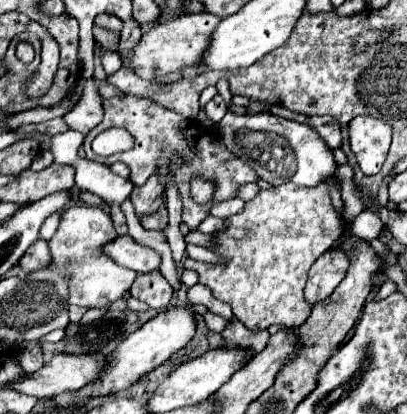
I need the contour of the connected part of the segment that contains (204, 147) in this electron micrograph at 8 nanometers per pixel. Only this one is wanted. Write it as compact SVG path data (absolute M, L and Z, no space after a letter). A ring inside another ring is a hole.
M122 95L122 97L112 97L102 101L104 107L104 119L100 124L96 125L86 137L84 137L84 151L86 151L86 159L104 163L104 165L112 165L116 161L126 163L132 169L132 183L134 185L142 185L158 167L160 169L160 181L164 183L166 177L166 167L168 167L168 159L170 155L182 153L182 157L186 157L186 165L182 171L178 171L178 185L180 185L180 193L182 193L182 201L184 201L184 209L182 209L182 221L190 227L190 231L196 231L198 223L208 215L210 207L222 199L230 199L236 197L236 189L242 183L254 183L258 179L258 175L254 173L254 169L250 169L248 163L244 163L242 159L238 159L236 155L232 155L222 139L216 135L214 129L202 129L196 121L184 119L182 115L174 113L172 109L166 109L162 105L158 105L156 101L150 101L146 97L132 97L132 95ZM110 127L124 127L132 137L134 137L134 147L130 151L124 153L116 153L110 157L98 157L94 155L94 151L90 149L92 139ZM194 177L206 177L206 181L214 183L214 197L212 201L208 201L206 205L194 205L194 199L190 197L190 181Z

